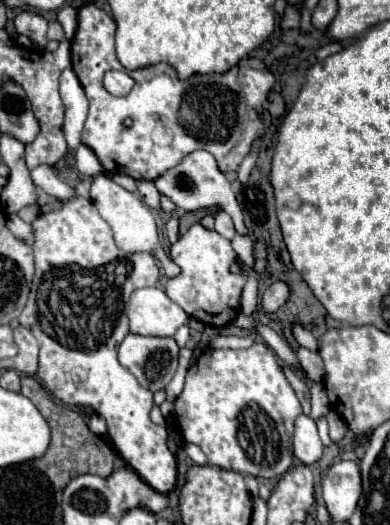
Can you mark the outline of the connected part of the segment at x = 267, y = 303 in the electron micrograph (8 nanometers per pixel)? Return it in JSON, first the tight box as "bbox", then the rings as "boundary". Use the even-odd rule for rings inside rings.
{"bbox":[261,281,289,313],"boundary":[[[273,281],[269,285],[269,289],[263,293],[261,307],[263,307],[263,311],[273,313],[279,307],[283,307],[287,299],[289,299],[289,285],[285,281]]]}

